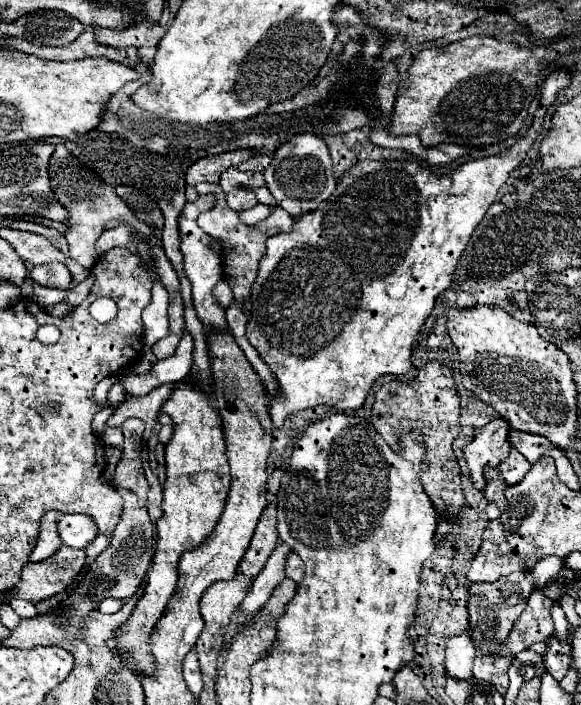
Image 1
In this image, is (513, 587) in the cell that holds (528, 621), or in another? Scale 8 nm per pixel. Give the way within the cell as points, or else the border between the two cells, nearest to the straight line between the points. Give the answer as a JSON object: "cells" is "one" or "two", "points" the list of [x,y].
{"cells":"two","points":[[507,639],[508,635],[512,632],[512,627],[515,627],[518,617],[522,615],[524,609],[528,606],[529,596],[537,588]]}

